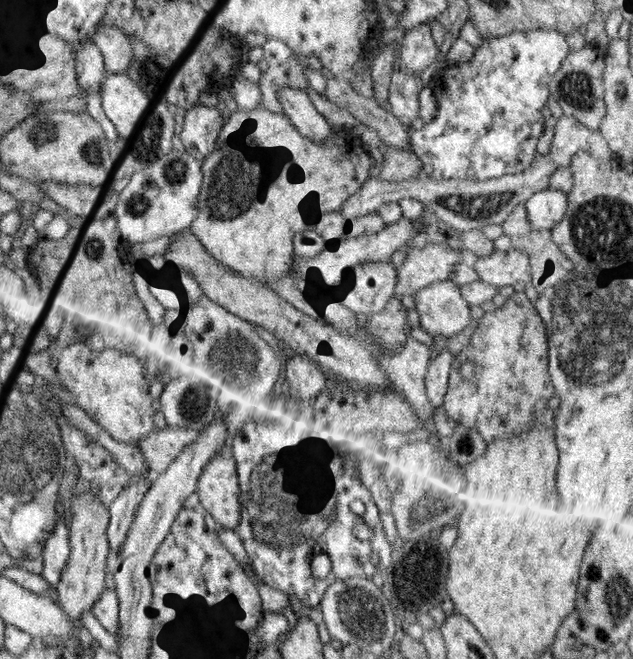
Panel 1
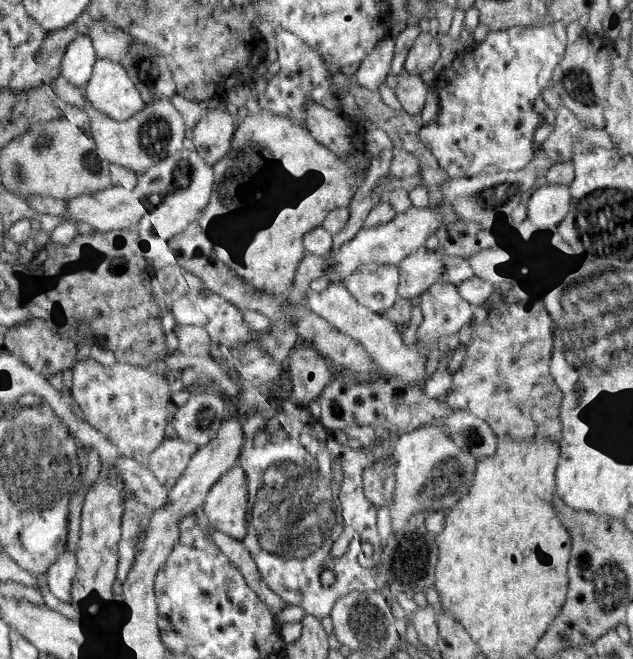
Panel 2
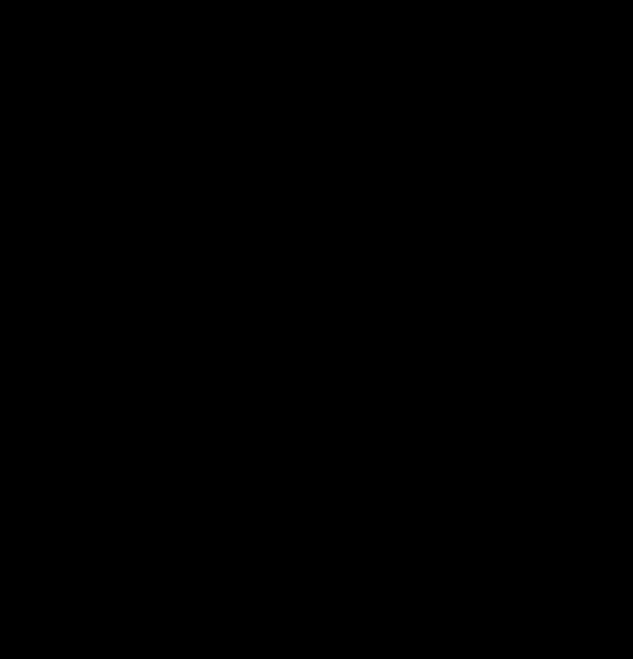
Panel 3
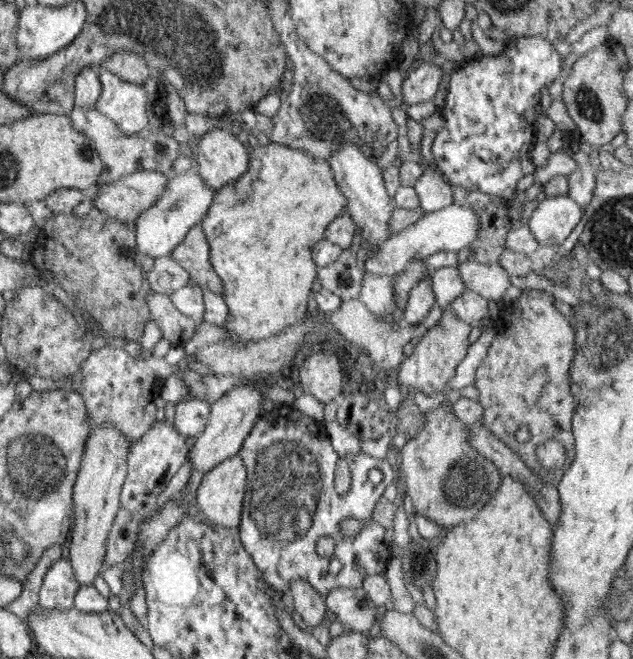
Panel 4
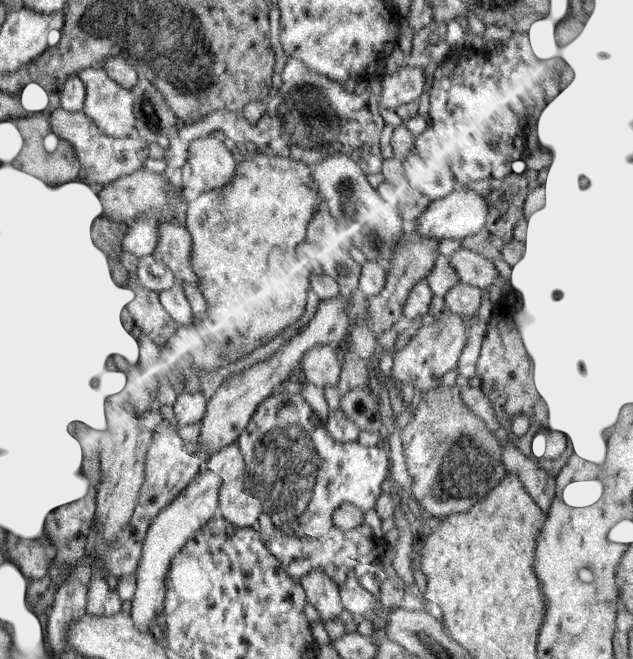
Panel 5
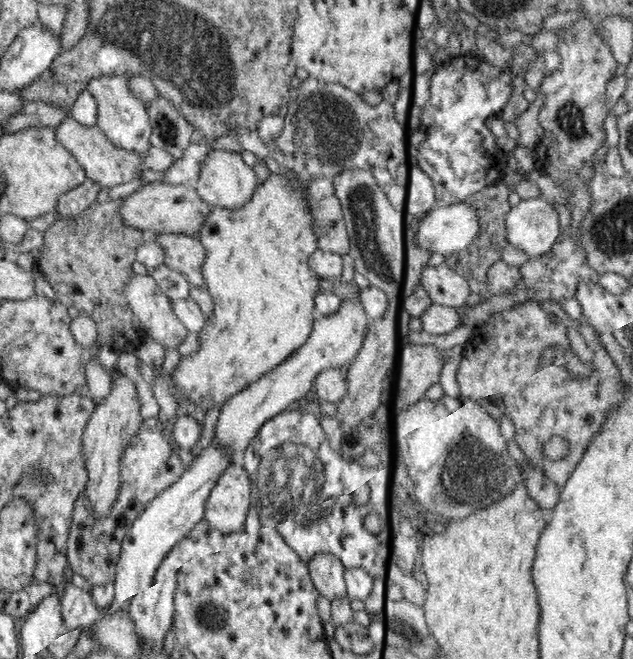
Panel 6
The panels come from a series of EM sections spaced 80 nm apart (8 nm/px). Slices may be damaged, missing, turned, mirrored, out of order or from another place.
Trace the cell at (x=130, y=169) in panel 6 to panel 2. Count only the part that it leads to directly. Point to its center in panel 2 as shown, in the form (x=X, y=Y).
(x=137, y=144)

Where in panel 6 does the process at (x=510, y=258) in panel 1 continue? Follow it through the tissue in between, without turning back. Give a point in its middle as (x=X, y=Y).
(x=446, y=289)

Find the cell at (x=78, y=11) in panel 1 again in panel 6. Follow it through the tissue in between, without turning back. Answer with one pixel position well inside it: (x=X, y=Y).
(x=29, y=56)

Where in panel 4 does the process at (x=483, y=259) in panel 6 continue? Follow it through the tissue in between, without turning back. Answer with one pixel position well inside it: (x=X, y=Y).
(x=496, y=219)

